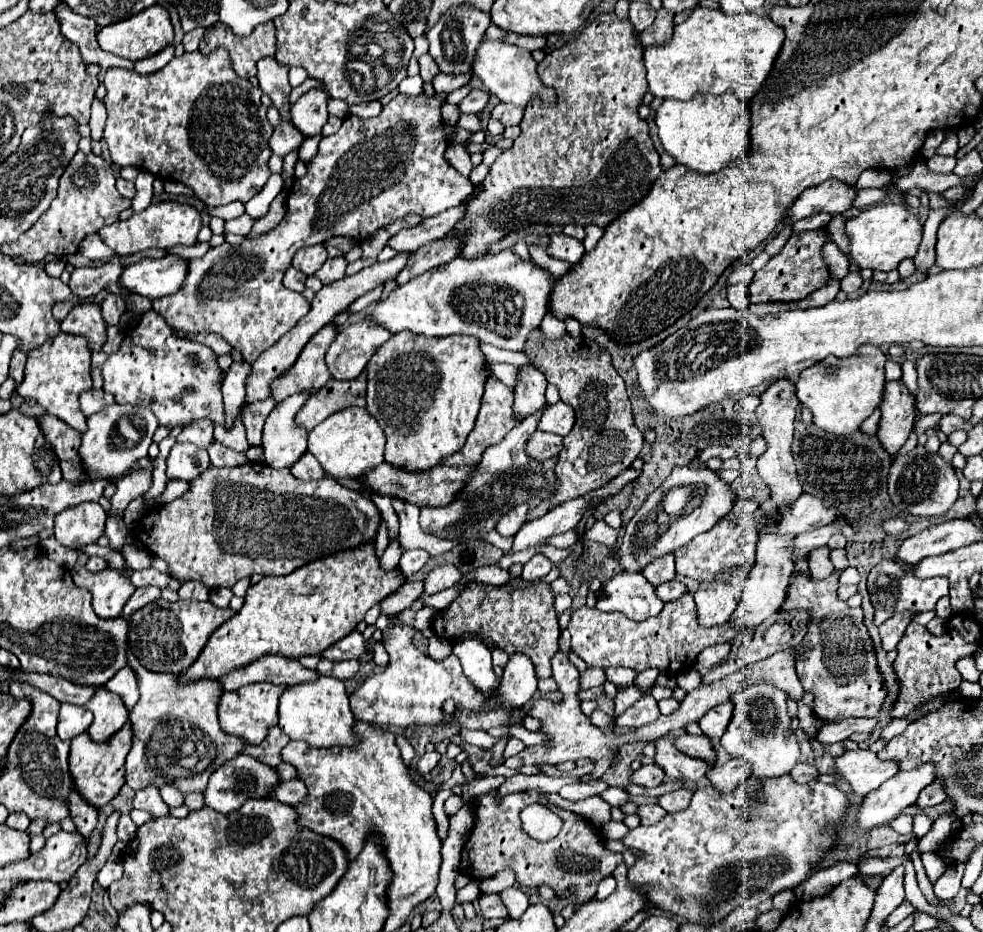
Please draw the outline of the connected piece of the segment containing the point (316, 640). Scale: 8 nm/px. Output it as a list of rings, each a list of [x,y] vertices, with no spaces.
[[[372,543],[336,553],[322,561],[312,561],[286,577],[264,577],[248,589],[244,607],[212,633],[198,661],[194,661],[186,673],[180,673],[178,681],[218,679],[264,655],[280,655],[288,659],[322,655],[332,643],[352,633],[366,611],[394,593],[402,583],[404,577],[398,569],[380,569]]]

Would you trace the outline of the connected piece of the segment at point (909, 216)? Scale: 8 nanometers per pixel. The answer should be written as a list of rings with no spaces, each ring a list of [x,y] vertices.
[[[886,203],[864,209],[854,217],[848,217],[846,239],[850,241],[846,257],[850,261],[856,261],[860,269],[868,267],[872,271],[892,271],[898,267],[898,263],[904,257],[916,255],[918,243],[922,239],[922,225],[918,223],[918,217],[912,211],[908,211],[904,205]]]

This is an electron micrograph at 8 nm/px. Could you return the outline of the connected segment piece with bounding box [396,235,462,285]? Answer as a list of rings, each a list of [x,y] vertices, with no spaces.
[[[452,235],[450,241],[432,241],[426,243],[424,247],[420,247],[412,261],[402,269],[402,273],[396,277],[398,285],[404,285],[406,281],[410,281],[412,277],[426,273],[438,265],[448,263],[450,259],[454,259],[458,255],[458,249],[462,245],[462,237],[460,235]]]

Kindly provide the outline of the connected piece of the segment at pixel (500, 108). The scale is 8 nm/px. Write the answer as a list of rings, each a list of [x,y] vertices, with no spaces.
[[[498,103],[494,109],[492,109],[492,119],[498,119],[502,125],[506,127],[512,127],[512,125],[520,125],[524,117],[524,111],[514,107],[514,105],[506,105],[506,103]]]

